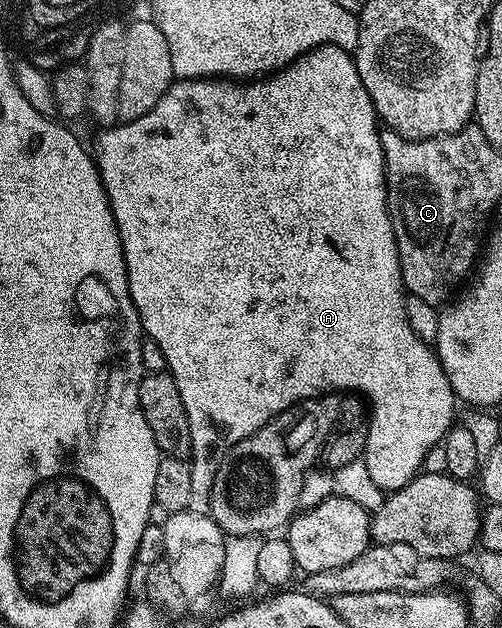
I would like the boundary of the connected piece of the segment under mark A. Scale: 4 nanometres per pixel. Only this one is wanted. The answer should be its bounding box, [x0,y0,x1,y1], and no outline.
[93,44,453,513]

